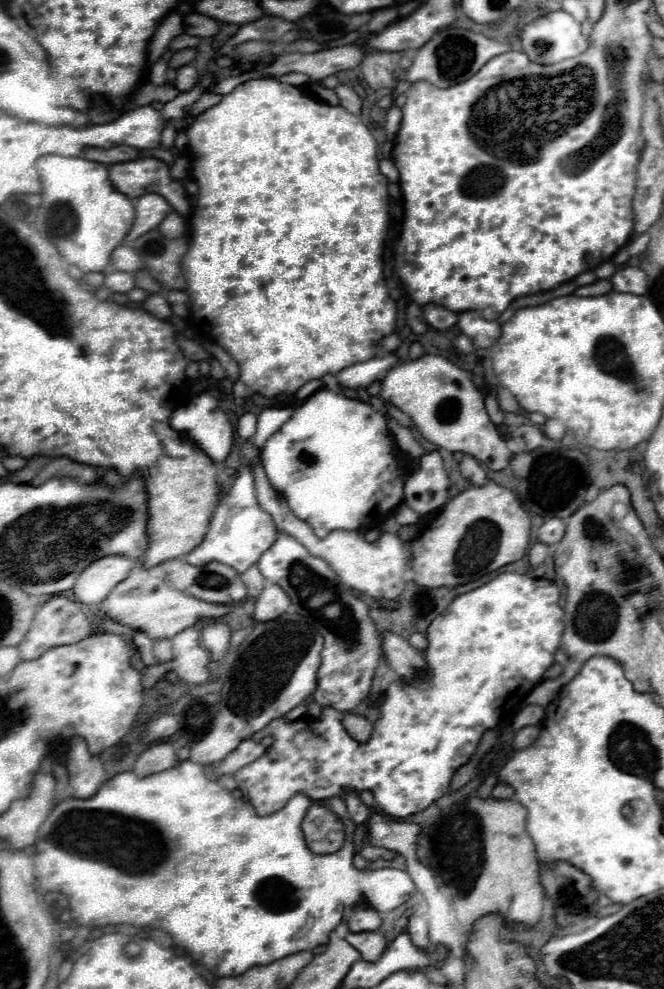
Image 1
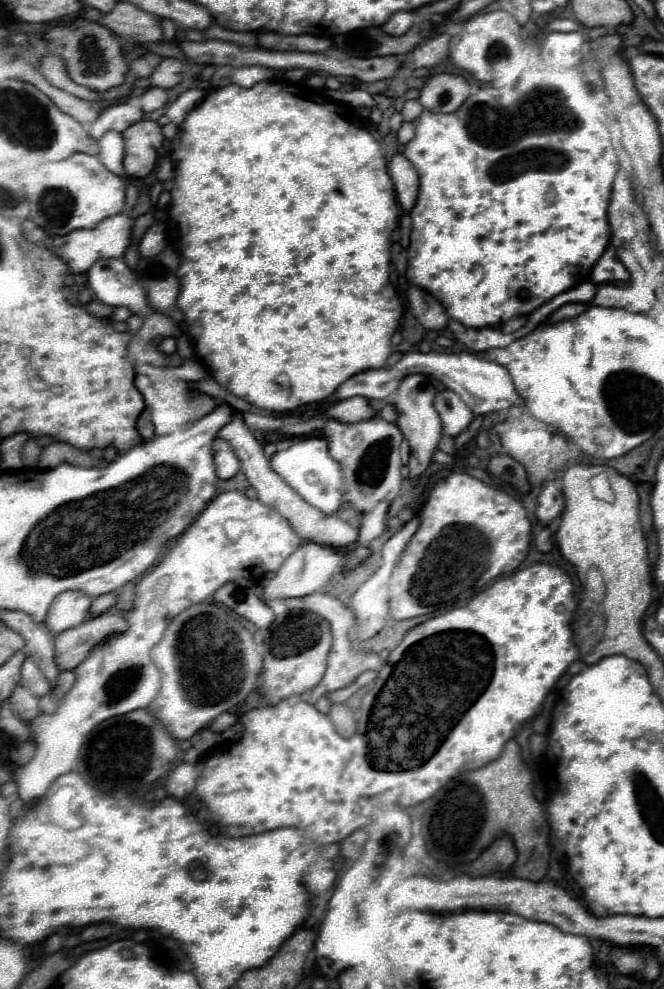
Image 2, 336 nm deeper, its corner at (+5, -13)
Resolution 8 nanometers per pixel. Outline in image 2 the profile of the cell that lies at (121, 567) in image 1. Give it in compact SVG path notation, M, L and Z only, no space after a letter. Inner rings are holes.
M76 591L60 593L50 605L44 625L52 633L62 633L70 627L76 627L90 617L90 603L92 599L84 593L76 593Z

